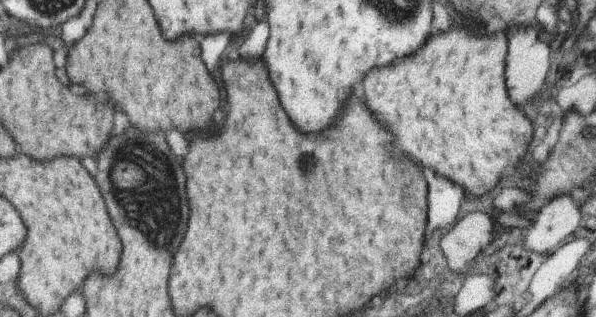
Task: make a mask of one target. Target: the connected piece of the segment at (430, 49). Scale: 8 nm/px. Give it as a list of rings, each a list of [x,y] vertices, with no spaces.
[[[449,30],[447,34],[441,34],[441,36],[433,36],[433,42],[429,42],[429,46],[425,46],[425,50],[421,50],[421,54],[413,53],[409,57],[405,57],[395,63],[392,63],[388,67],[382,67],[379,70],[373,70],[373,74],[369,74],[369,78],[365,78],[365,98],[367,98],[367,106],[369,110],[373,110],[373,116],[389,128],[389,132],[393,130],[393,148],[395,152],[399,154],[405,154],[409,152],[409,156],[421,164],[421,166],[427,166],[433,173],[447,180],[451,180],[453,184],[461,186],[467,194],[471,196],[481,197],[485,192],[493,190],[499,180],[505,176],[505,170],[507,168],[515,168],[521,158],[525,156],[527,148],[529,148],[529,142],[533,138],[533,128],[531,128],[531,122],[525,118],[523,110],[517,110],[509,96],[507,96],[507,90],[505,90],[505,54],[507,54],[507,40],[503,34],[499,36],[469,36],[465,30]]]

